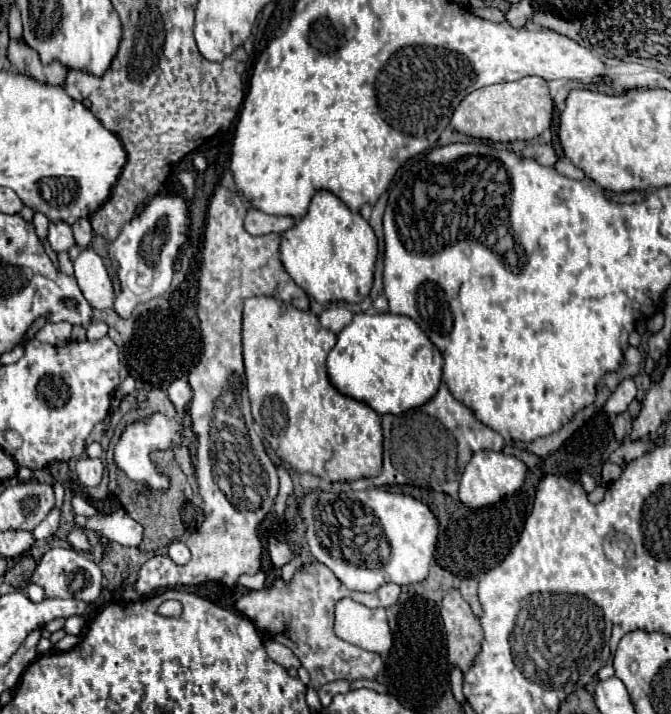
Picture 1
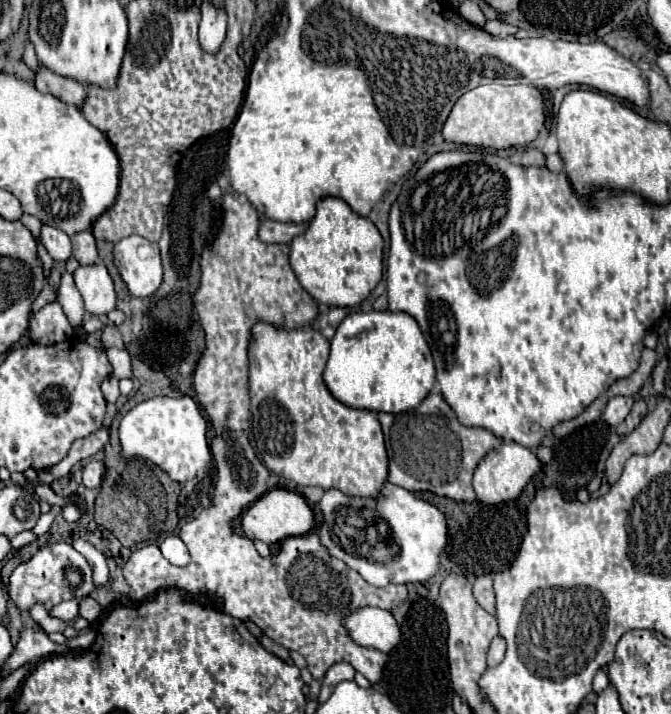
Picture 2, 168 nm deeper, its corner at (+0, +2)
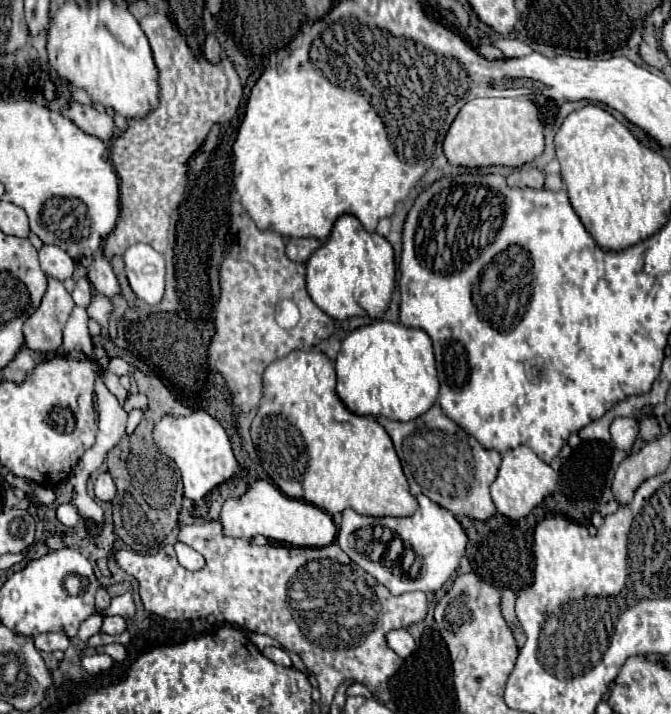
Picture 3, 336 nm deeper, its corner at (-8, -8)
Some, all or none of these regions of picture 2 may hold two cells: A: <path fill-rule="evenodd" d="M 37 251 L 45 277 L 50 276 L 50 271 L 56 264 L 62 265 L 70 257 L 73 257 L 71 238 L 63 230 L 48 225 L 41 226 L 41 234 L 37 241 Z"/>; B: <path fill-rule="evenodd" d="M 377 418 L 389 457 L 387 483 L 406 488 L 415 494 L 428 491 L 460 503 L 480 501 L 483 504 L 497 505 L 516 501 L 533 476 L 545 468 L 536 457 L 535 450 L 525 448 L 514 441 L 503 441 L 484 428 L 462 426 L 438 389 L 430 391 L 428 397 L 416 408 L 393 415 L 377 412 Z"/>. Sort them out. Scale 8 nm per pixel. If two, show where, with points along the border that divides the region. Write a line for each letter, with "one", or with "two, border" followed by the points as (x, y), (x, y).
A: two, border (38, 239), (46, 251), (56, 263)
B: two, border (503, 442), (494, 447), (477, 464), (472, 474), (472, 487), (477, 500)

